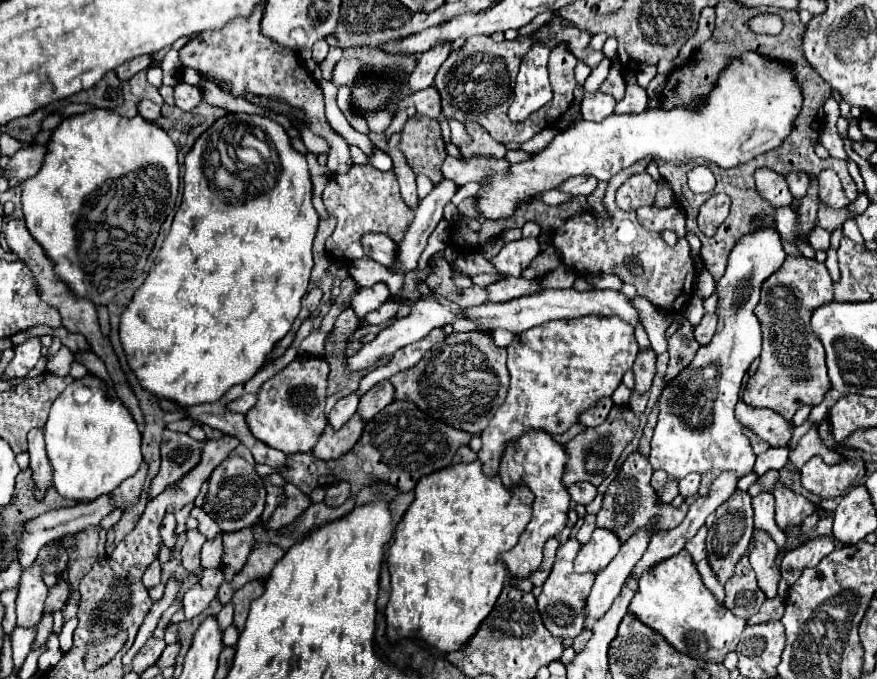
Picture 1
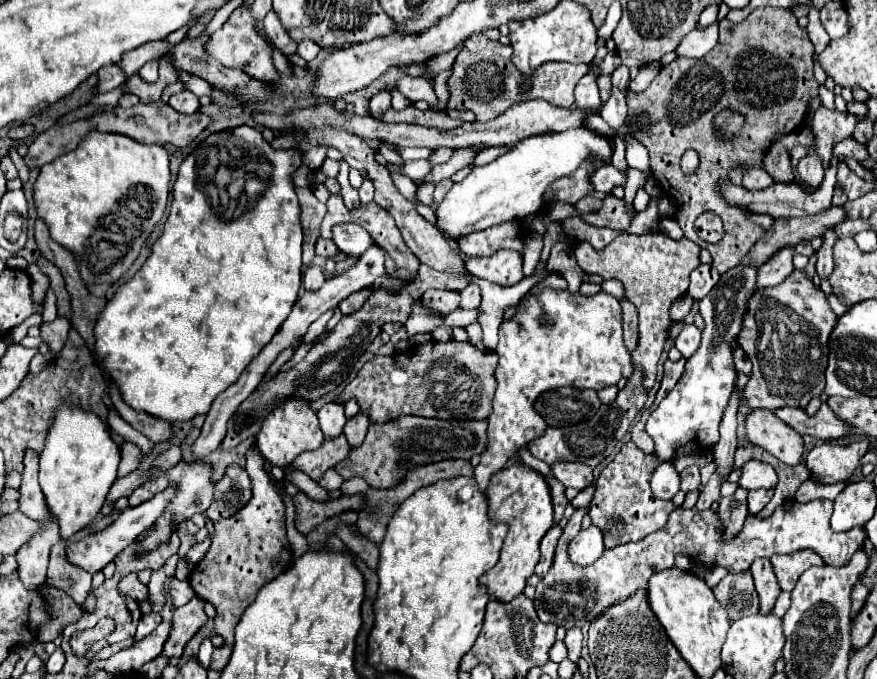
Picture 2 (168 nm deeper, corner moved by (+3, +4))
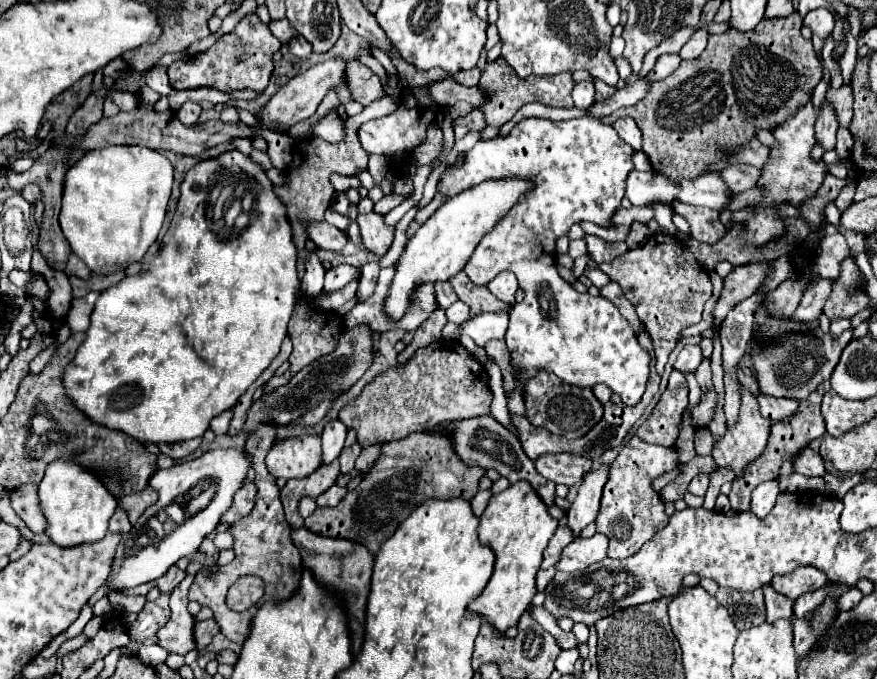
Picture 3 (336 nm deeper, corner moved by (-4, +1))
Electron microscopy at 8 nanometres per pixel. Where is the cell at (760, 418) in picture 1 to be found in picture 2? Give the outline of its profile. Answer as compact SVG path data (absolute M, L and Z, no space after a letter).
M755 409L751 415L747 415L745 431L751 439L751 443L763 447L771 455L775 455L785 465L799 465L803 463L803 437L777 419L767 409Z

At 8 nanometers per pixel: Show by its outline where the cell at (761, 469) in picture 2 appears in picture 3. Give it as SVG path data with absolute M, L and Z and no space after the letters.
M742 388L740 420L712 448L712 458L722 468L732 468L740 478L750 462L762 456L770 434L770 422L760 414L758 400Z

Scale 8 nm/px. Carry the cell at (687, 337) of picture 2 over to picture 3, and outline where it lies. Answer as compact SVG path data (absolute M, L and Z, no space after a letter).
M686 344L680 350L674 368L680 370L680 372L694 372L700 362L702 362L702 350L700 350L700 346L698 344Z

